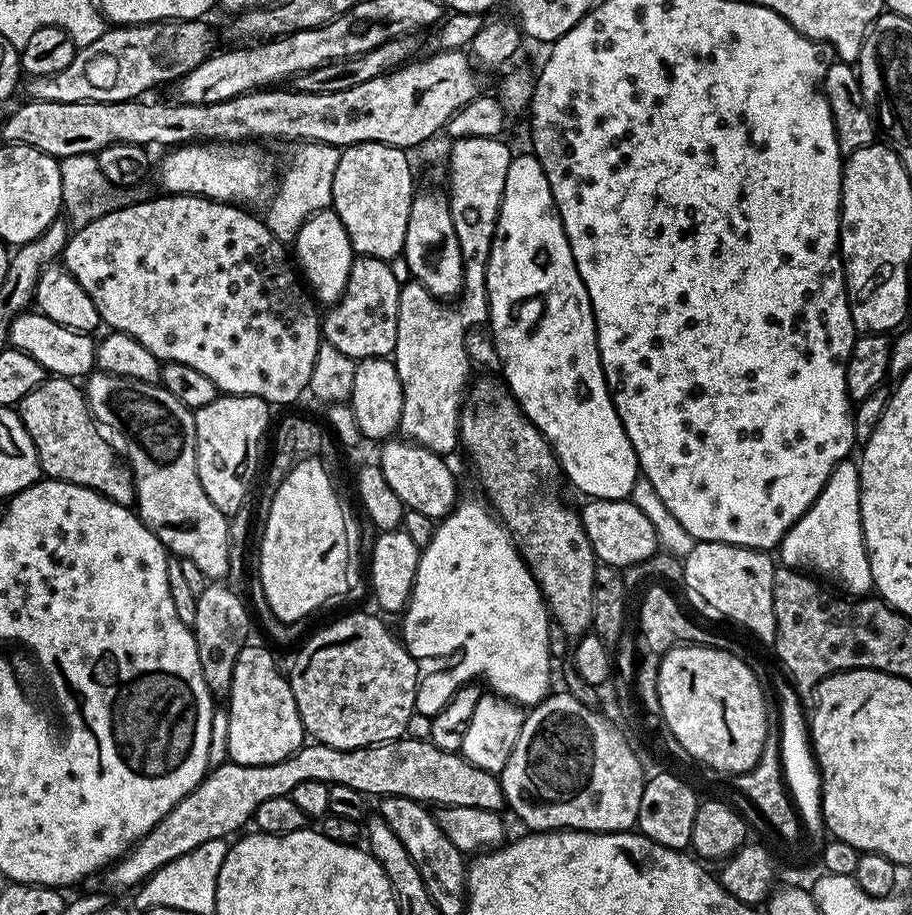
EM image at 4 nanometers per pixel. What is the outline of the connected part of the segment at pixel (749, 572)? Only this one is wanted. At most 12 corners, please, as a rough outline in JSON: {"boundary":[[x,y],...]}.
{"boundary":[[701,540],[682,584],[762,643],[776,639],[774,560]]}

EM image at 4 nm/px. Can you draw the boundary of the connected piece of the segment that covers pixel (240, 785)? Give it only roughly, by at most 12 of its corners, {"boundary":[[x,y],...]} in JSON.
{"boundary":[[428,738],[217,764],[119,860],[135,889],[302,782],[500,812],[497,773]]}

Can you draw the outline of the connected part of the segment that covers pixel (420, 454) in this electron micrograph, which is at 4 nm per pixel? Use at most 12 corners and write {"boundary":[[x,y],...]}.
{"boundary":[[404,438],[378,457],[405,509],[433,522],[458,503],[443,455]]}

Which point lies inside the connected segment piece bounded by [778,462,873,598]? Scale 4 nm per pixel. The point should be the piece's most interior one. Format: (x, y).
(828, 539)

